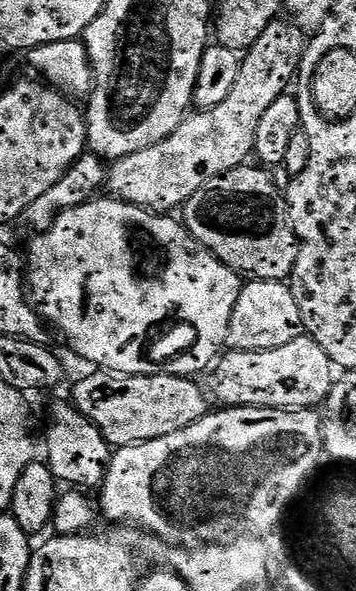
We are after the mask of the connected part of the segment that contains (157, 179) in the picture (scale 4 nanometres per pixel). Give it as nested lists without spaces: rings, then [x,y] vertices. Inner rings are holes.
[[[279,19],[272,22],[268,31],[264,31],[264,35],[260,35],[260,39],[256,39],[256,43],[252,43],[252,47],[245,50],[240,75],[236,78],[232,91],[228,91],[228,99],[224,99],[220,107],[191,112],[180,123],[180,127],[176,127],[176,131],[168,135],[168,139],[113,162],[106,175],[105,192],[119,201],[139,205],[142,209],[174,211],[185,205],[189,197],[196,195],[196,191],[200,191],[200,187],[204,187],[212,179],[247,164],[254,151],[260,119],[264,116],[264,111],[268,111],[268,107],[276,103],[276,99],[287,96],[289,89],[286,88],[289,85],[291,88],[292,82],[298,76],[298,64],[302,62],[307,40],[307,34],[293,20]]]

